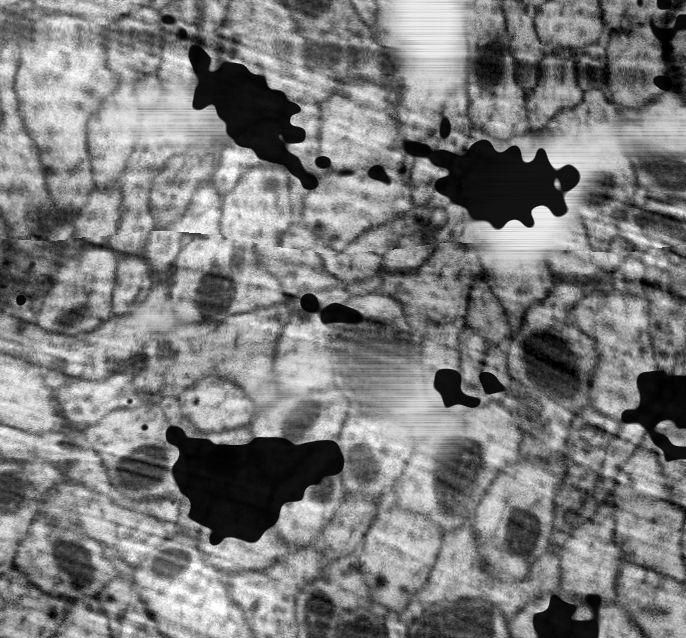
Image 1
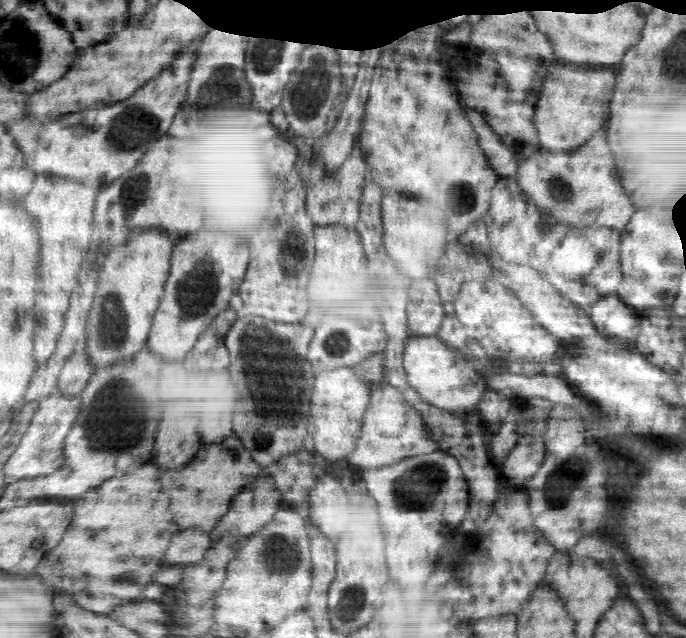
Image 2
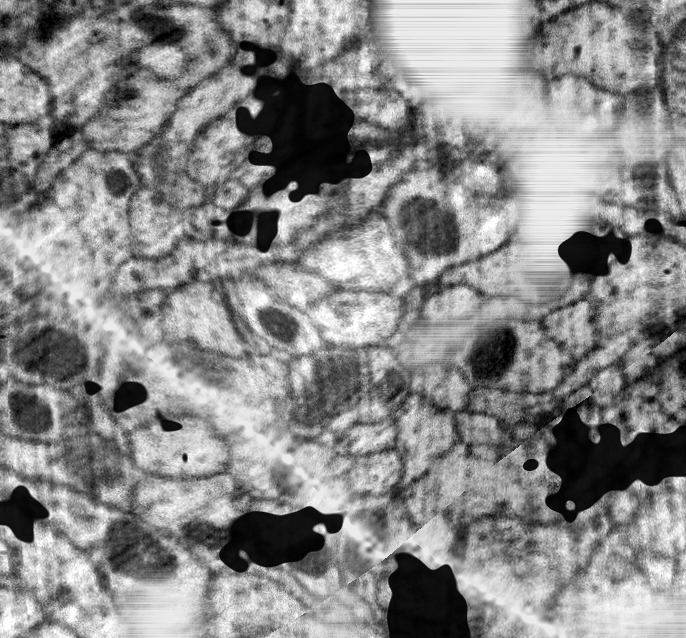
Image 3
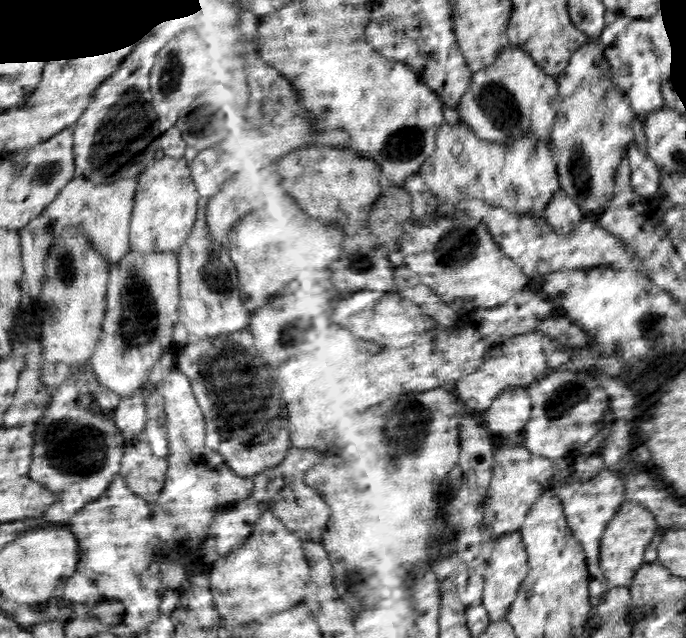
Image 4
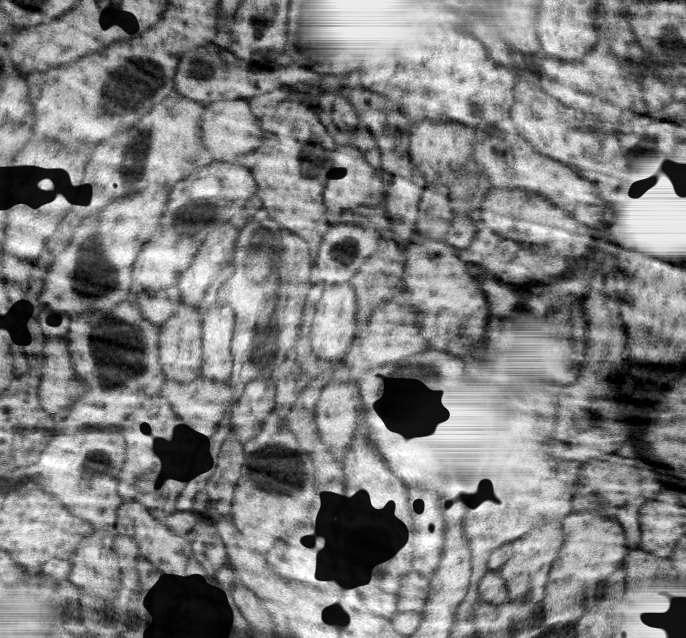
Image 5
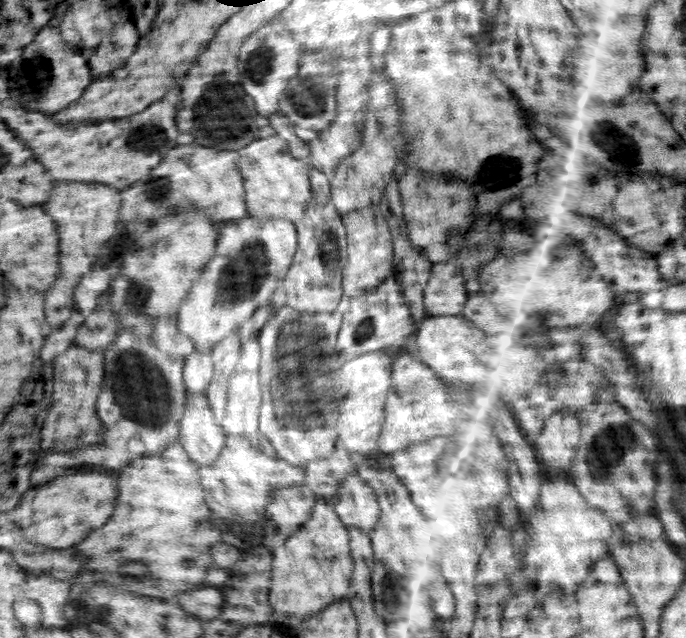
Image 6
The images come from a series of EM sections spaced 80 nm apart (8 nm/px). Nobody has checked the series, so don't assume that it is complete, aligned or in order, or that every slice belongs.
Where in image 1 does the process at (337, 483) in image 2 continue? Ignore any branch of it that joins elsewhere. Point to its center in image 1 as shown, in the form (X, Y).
(348, 261)

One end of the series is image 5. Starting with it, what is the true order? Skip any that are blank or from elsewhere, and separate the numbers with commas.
5, 3, 2, 6, 4, 1

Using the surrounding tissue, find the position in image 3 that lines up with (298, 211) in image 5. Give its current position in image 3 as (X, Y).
(261, 388)

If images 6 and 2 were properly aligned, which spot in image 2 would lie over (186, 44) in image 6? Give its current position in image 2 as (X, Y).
(193, 22)

